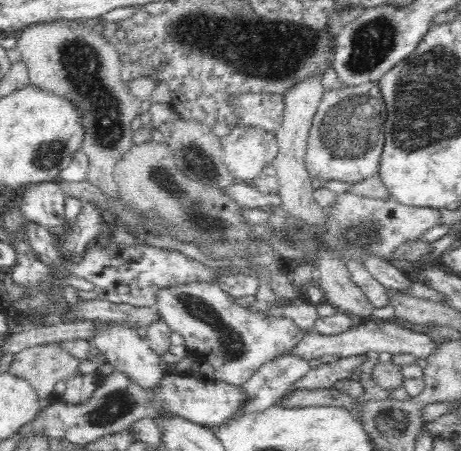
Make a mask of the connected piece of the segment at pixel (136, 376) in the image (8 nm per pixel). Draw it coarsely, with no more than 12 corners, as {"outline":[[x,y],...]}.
{"outline":[[104,323],[92,345],[116,372],[154,390],[168,365],[135,328]]}

